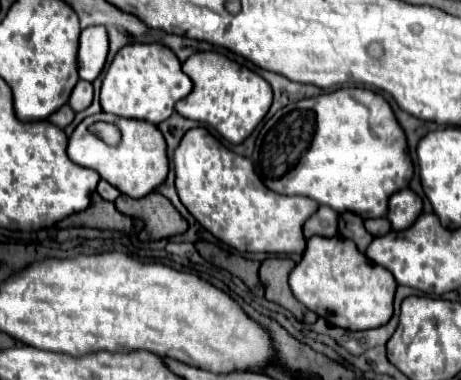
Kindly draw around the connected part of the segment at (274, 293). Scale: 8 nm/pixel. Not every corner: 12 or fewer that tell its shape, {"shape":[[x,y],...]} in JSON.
{"shape":[[269,257],[261,263],[265,297],[305,317],[289,289],[287,277],[295,263],[287,257]]}

